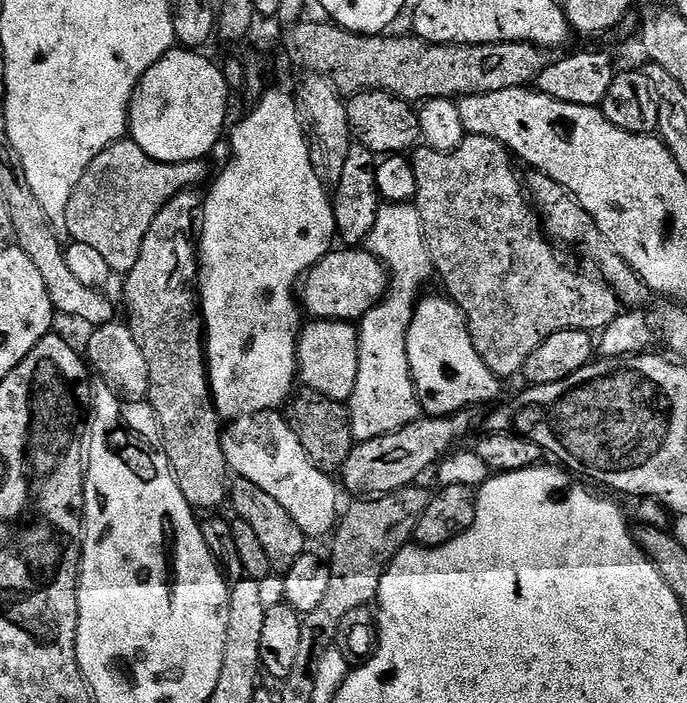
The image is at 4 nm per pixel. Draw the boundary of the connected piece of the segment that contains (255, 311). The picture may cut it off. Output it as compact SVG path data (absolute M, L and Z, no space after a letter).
M269 87L267 91L259 97L256 109L237 126L232 132L232 157L228 160L228 165L220 172L220 177L216 181L211 181L212 189L209 190L208 196L203 197L202 200L202 223L198 228L198 303L200 305L200 314L204 317L204 339L206 341L206 359L208 362L208 385L212 388L212 401L216 403L216 411L220 413L225 421L231 422L237 420L240 416L253 416L256 412L270 412L273 410L280 410L289 403L290 397L293 395L294 389L298 384L298 373L296 370L296 343L300 341L300 330L302 327L302 308L298 303L298 285L301 283L303 277L307 276L309 270L317 264L318 261L326 253L333 251L334 241L337 239L336 223L334 222L334 210L332 209L332 202L330 199L329 189L326 187L323 180L318 178L318 174L314 172L314 166L310 162L310 150L308 149L308 138L304 135L304 126L300 119L300 110L296 107L295 95L290 91L287 92L284 88Z

